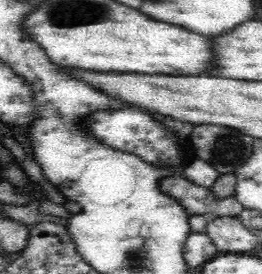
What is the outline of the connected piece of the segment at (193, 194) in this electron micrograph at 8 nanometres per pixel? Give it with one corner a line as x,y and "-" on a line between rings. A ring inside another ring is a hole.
182,175
162,178
160,188
170,198
177,200
188,215
236,218
244,209
235,196
218,200
210,188
200,187

